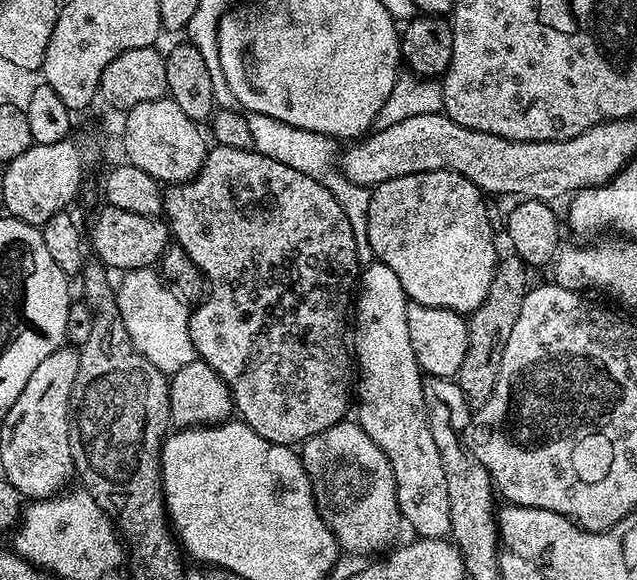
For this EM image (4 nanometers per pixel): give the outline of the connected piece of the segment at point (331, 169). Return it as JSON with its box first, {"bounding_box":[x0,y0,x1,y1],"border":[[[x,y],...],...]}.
{"bounding_box":[247,113,375,266],"border":[[[247,113],[247,122],[249,123],[249,132],[253,134],[253,143],[255,152],[265,155],[269,159],[277,159],[277,163],[285,163],[285,167],[293,167],[293,171],[301,171],[313,179],[317,179],[327,190],[341,203],[345,215],[349,215],[349,223],[353,227],[353,235],[357,239],[357,259],[360,266],[369,265],[375,260],[373,247],[369,247],[369,231],[367,230],[367,212],[369,211],[369,199],[371,198],[371,189],[365,185],[355,185],[349,178],[344,177],[339,172],[335,164],[337,161],[337,149],[335,153],[336,138],[326,137],[324,133],[310,133],[297,127],[289,127],[289,123],[281,123],[277,119],[269,119],[269,115],[260,113]]]}

